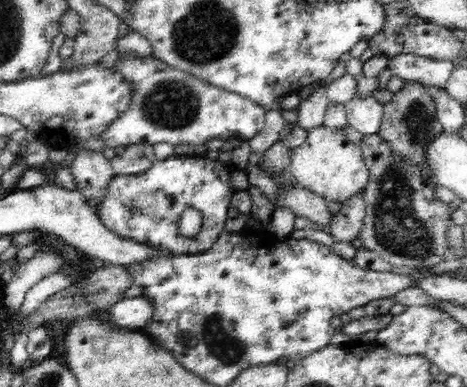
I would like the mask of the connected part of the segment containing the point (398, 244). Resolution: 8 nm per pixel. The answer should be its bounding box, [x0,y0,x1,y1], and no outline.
[359,133,450,274]

